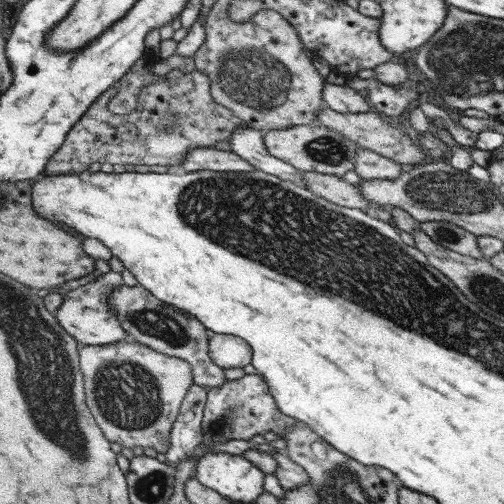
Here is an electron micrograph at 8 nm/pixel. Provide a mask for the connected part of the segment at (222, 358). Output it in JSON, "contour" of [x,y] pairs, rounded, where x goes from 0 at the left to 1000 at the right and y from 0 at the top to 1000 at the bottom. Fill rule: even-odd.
{"contour":[[[425,661],[415,683],[417,708],[442,730],[482,730],[500,722],[502,692],[476,667]]]}

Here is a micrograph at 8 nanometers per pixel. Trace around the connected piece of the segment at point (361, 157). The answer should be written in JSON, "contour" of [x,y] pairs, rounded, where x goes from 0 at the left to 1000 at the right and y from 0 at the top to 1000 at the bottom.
{"contour":[[[716,296],[706,302],[700,315],[698,337],[716,355],[786,355],[798,343],[798,327],[782,317],[768,315],[746,302]]]}

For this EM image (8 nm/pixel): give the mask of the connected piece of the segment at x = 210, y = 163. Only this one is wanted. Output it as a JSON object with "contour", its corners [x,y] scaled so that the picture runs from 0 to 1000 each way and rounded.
{"contour":[[[423,292],[389,294],[375,300],[357,339],[395,341],[502,341],[510,337],[496,321],[468,302],[431,298]]]}

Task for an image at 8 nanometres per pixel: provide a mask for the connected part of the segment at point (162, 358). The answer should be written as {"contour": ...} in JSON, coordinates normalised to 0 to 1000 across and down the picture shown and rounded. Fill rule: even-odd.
{"contour":[[[248,675],[208,687],[159,683],[159,728],[171,758],[173,798],[190,827],[192,841],[206,853],[216,877],[232,877],[244,889],[302,889],[317,907],[337,901],[345,885],[347,841],[357,810],[385,764],[381,722],[375,716],[312,698],[284,681]]]}

